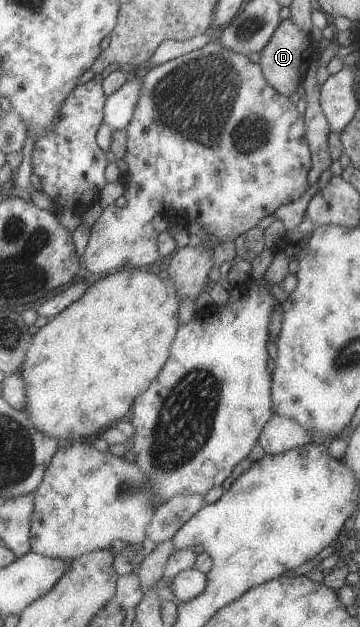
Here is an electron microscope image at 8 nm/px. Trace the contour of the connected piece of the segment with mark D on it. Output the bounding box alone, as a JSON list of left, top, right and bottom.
[259,18,316,98]

